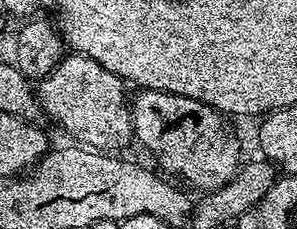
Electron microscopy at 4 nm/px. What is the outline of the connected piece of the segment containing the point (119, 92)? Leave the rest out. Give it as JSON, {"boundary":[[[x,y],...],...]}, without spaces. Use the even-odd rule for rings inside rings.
{"boundary":[[[66,53],[52,67],[49,78],[41,82],[41,94],[52,116],[62,122],[64,129],[69,132],[84,132],[89,136],[101,136],[97,134],[121,134],[128,131],[131,126],[131,110],[127,105],[127,90],[121,83],[121,78],[113,70],[108,70],[97,58],[89,54]]]}

